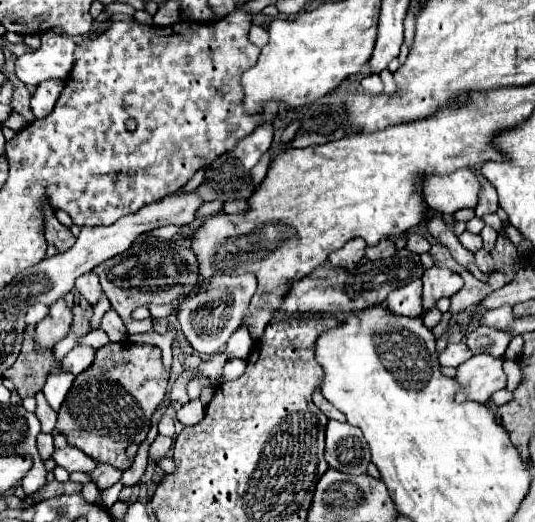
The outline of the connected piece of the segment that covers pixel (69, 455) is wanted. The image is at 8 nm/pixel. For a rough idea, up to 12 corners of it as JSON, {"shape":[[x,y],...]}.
{"shape":[[72,445],[54,449],[52,459],[68,473],[98,465]]}

